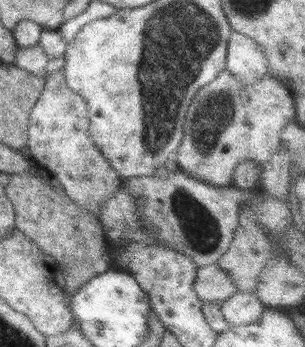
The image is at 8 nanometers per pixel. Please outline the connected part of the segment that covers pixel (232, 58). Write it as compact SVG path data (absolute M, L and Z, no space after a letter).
M233 30L228 40L226 69L243 84L269 75L265 52L255 40Z

